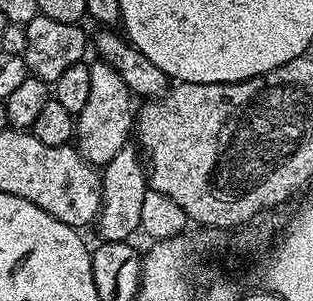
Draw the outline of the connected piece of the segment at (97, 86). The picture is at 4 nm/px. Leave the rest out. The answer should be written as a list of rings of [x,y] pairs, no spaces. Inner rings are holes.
[[[99,60],[93,62],[90,66],[90,97],[86,99],[82,112],[74,118],[74,145],[93,167],[103,168],[118,156],[123,146],[129,145],[134,130],[134,95],[110,64]]]

